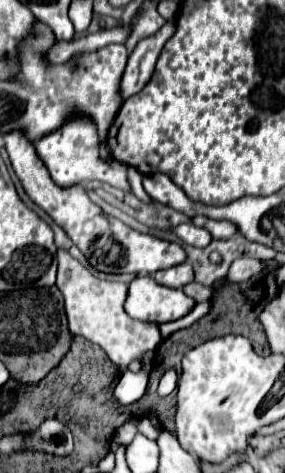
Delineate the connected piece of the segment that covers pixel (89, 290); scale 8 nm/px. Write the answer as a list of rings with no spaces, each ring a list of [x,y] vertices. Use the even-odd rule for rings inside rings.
[[[59,250],[59,272],[57,272],[57,288],[65,298],[65,312],[69,318],[69,330],[73,334],[85,336],[93,344],[99,344],[109,358],[119,366],[129,366],[135,358],[143,358],[145,350],[155,350],[162,342],[157,324],[145,324],[133,320],[123,310],[127,284],[109,282],[95,278],[87,268],[83,268],[67,250]]]

